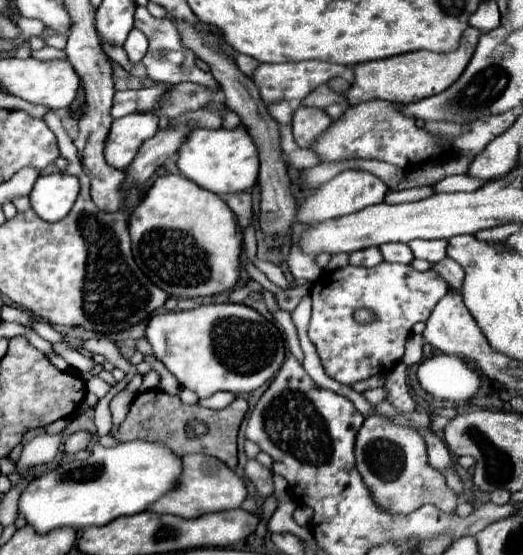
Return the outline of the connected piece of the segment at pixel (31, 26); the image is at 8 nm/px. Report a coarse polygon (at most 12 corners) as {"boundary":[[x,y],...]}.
{"boundary":[[19,18],[17,26],[25,38],[39,36],[43,22]]}

